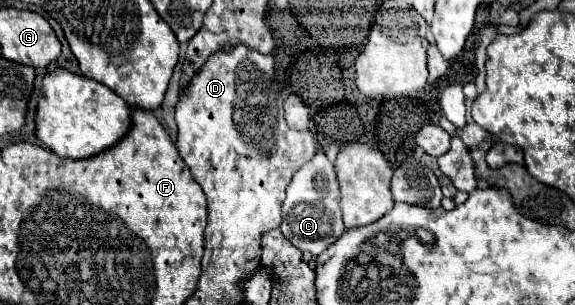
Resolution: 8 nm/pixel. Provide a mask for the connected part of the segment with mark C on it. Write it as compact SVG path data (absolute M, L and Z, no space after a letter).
M316 153L296 175L292 177L288 189L286 189L286 199L282 205L282 233L294 247L300 251L310 251L314 257L324 253L342 233L344 233L344 221L342 221L342 211L340 211L340 189L336 181L336 171L334 165L328 161L324 153Z

